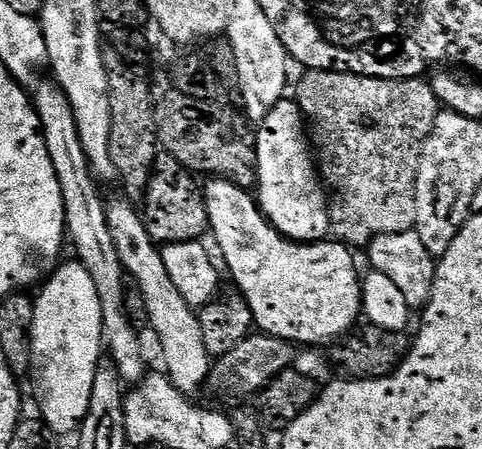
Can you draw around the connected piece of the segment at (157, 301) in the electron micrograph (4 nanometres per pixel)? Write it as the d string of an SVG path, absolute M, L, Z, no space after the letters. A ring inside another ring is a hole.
M129 200L109 202L106 219L112 233L114 246L120 255L120 263L127 274L140 287L146 300L148 325L154 328L156 336L162 340L162 357L166 360L165 372L172 384L182 393L194 395L201 385L207 384L212 368L212 358L206 352L204 339L200 331L197 312L176 291L168 270L164 268L162 250L148 235L139 210Z

